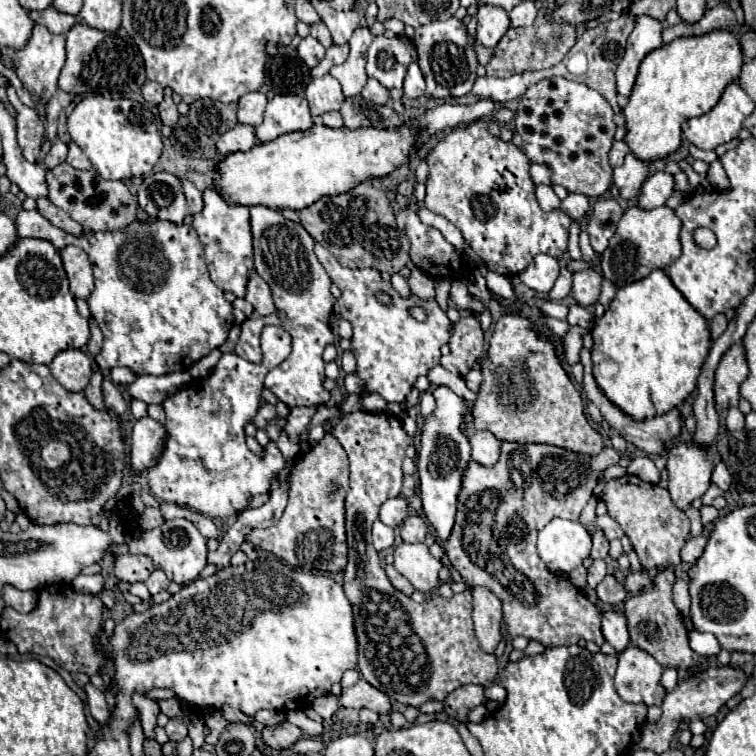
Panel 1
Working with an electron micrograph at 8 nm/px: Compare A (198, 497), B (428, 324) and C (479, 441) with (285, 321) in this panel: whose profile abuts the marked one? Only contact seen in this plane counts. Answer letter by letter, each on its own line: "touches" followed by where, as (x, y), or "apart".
A: touches (245, 359)
B: touches (321, 264)
C: apart

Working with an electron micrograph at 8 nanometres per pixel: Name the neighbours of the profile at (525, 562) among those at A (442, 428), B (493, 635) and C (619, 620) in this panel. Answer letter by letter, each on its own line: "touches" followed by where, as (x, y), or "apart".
A: touches (457, 501)
B: touches (495, 596)
C: touches (600, 625)

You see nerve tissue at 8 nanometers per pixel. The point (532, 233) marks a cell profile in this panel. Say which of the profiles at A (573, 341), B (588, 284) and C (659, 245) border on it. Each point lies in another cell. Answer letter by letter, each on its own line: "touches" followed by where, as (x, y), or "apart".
A: apart
B: apart
C: apart

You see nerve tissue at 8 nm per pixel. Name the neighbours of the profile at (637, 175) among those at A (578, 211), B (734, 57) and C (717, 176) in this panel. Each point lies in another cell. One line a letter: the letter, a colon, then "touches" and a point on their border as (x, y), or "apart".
A: apart
B: touches (639, 159)
C: apart

